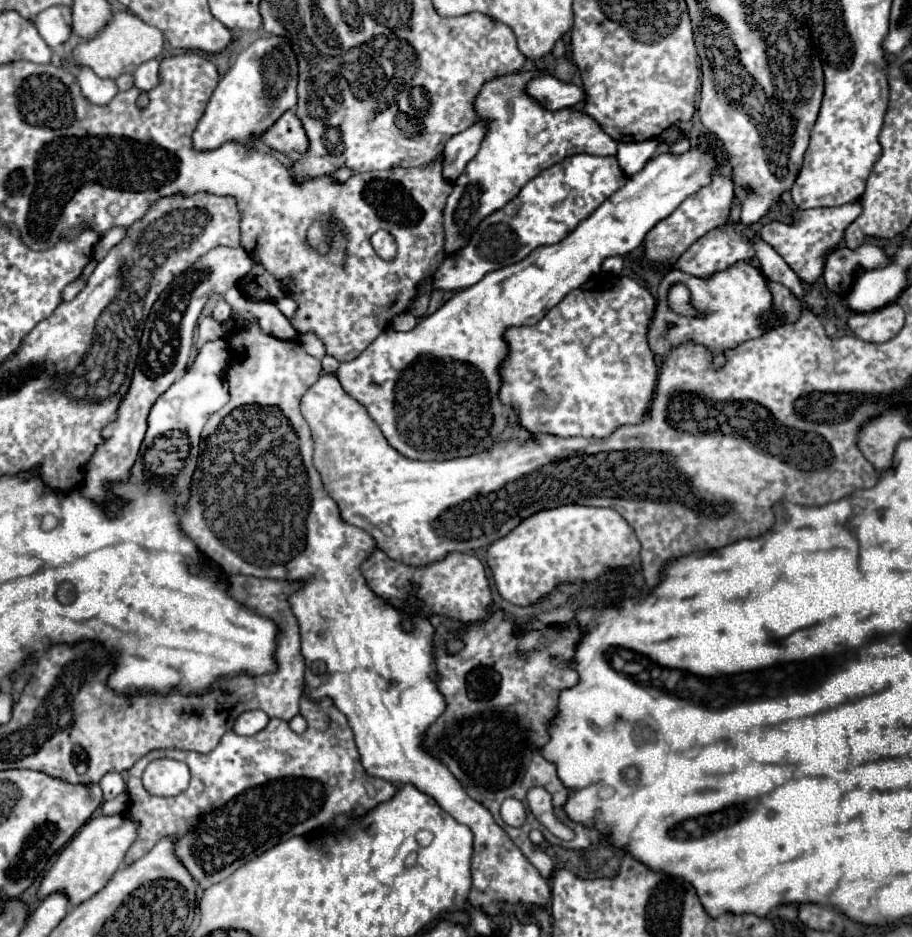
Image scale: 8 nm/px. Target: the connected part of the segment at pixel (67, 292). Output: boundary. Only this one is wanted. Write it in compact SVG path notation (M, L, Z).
M76 279L76 281L72 281L70 285L66 285L64 291L62 291L62 301L72 301L82 287L84 287L84 281L82 281L82 279Z

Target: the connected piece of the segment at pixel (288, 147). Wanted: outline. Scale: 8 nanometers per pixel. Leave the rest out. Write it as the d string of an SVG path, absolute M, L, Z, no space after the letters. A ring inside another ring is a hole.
M286 111L274 127L262 135L262 143L280 153L306 153L308 135L294 111Z

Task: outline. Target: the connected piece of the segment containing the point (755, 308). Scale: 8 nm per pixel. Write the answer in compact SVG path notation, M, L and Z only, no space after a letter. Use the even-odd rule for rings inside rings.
M736 261L728 269L712 273L710 277L696 277L696 275L688 275L684 271L672 269L668 275L664 275L664 279L658 285L658 305L648 323L648 343L650 343L650 351L662 363L666 361L666 357L676 345L690 343L690 341L704 345L714 355L712 367L722 369L726 365L724 351L736 349L744 341L762 337L768 329L772 329L772 323L780 319L782 315L774 311L774 299L772 299L768 281L764 279L762 271L748 261ZM678 281L688 285L690 293L696 293L696 311L702 313L702 317L682 317L668 307L666 293ZM668 323L672 323L672 329L664 329ZM762 323L768 323L768 325L762 327Z

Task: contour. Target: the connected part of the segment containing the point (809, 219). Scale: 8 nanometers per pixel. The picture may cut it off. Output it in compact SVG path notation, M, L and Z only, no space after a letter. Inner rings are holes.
M858 201L846 203L840 207L818 207L818 209L798 209L792 217L792 223L770 221L762 227L762 239L770 243L782 259L790 265L790 269L806 283L814 285L824 273L826 255L832 253L844 235L844 229L860 215L862 207Z

